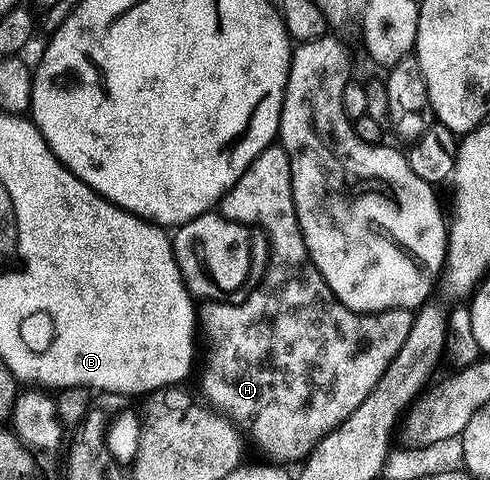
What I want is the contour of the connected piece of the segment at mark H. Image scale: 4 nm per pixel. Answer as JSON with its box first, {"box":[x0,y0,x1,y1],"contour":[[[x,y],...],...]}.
{"box":[199,145,414,460],"contour":[[[270,145],[267,149],[263,149],[263,153],[259,153],[259,157],[255,157],[255,161],[251,161],[251,165],[243,173],[243,177],[239,177],[239,181],[235,181],[235,185],[231,185],[228,193],[221,198],[219,211],[231,221],[256,225],[265,232],[269,238],[269,264],[265,267],[265,275],[240,301],[205,301],[200,304],[199,327],[204,338],[205,335],[209,338],[211,347],[209,364],[206,365],[205,372],[201,375],[201,387],[205,390],[206,395],[204,398],[222,414],[228,415],[238,427],[248,433],[248,436],[250,433],[267,454],[277,458],[274,460],[304,460],[305,456],[313,450],[313,446],[329,431],[336,431],[347,416],[355,413],[355,409],[359,409],[359,405],[363,405],[363,401],[369,396],[371,389],[375,389],[375,385],[379,381],[379,377],[383,377],[387,365],[391,365],[391,361],[397,356],[399,349],[403,349],[403,341],[407,341],[407,333],[411,333],[414,312],[407,309],[387,309],[386,311],[370,311],[368,313],[352,311],[347,309],[347,305],[343,305],[343,301],[339,301],[339,297],[335,297],[335,293],[331,293],[327,281],[323,281],[319,269],[315,269],[315,265],[307,253],[307,245],[303,241],[303,233],[299,229],[299,217],[295,217],[295,201],[291,193],[291,165],[287,153],[281,146]]]}

